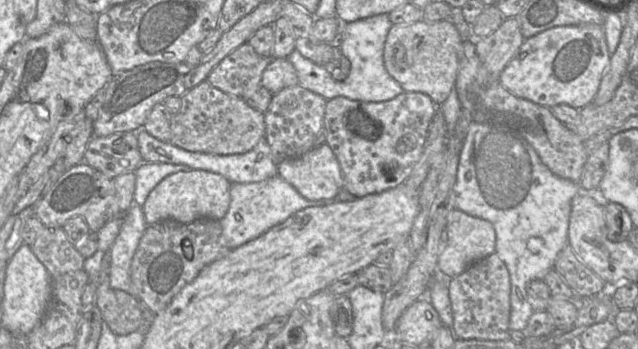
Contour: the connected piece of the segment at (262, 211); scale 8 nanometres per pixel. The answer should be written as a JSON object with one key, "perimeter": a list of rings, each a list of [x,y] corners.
{"perimeter":[[[279,175],[256,183],[232,184],[230,204],[226,215],[219,221],[225,246],[235,249],[284,222],[294,213],[308,207],[321,207],[333,200],[309,201]]]}

